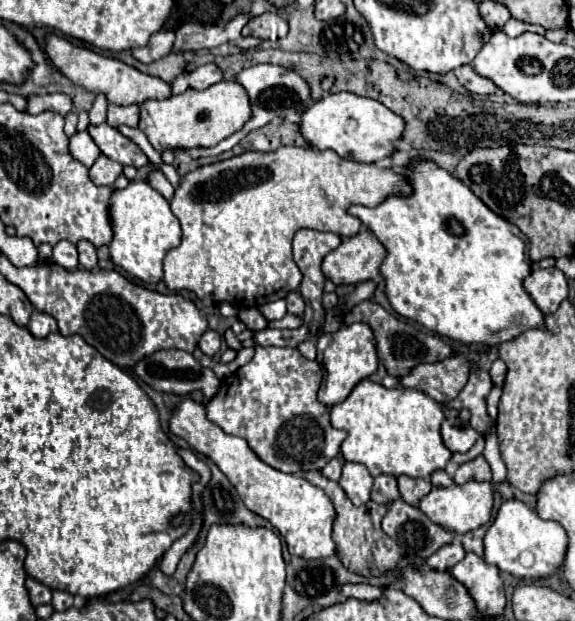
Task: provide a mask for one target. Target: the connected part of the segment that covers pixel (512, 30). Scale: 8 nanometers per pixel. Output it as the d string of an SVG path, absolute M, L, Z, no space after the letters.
M510 18L510 20L504 24L502 30L504 30L510 38L516 38L516 36L520 36L520 34L524 34L524 32L546 34L546 30L544 30L542 26L536 26L536 24L524 24L524 22L518 22L518 20L514 20L514 18Z

